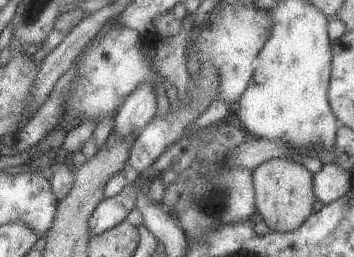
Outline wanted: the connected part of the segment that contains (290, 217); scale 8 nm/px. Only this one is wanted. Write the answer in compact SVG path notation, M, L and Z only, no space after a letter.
M285 157L272 158L257 165L251 171L254 188L254 203L258 216L272 232L289 232L296 229L312 213L313 194L312 173L298 163Z

